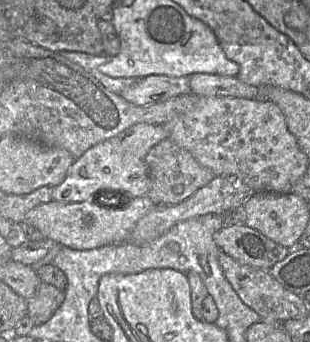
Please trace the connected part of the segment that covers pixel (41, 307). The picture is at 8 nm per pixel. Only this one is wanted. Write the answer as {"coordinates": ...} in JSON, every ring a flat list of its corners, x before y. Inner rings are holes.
{"coordinates":[[41,282,32,297,27,300,27,316,35,325,47,322,65,299,65,291]]}

